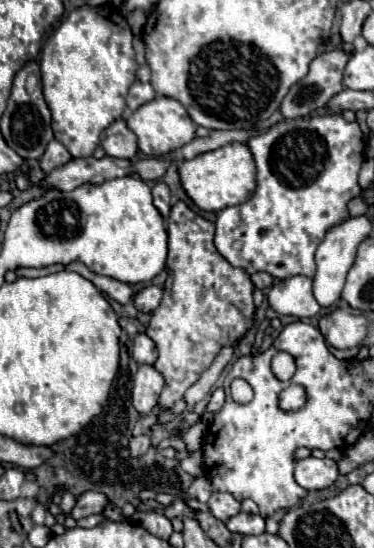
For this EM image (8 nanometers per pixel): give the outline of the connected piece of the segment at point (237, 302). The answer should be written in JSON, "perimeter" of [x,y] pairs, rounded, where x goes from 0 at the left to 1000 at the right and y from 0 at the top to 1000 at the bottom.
{"perimeter":[[[468,369],[457,376],[447,398],[447,423],[452,423],[452,467],[447,467],[447,496],[452,511],[436,526],[430,555],[404,569],[404,588],[393,595],[393,613],[420,631],[420,657],[414,672],[441,686],[441,708],[430,715],[425,737],[436,745],[457,745],[473,730],[489,726],[495,712],[516,704],[537,679],[553,675],[596,631],[623,631],[639,624],[660,602],[676,595],[682,558],[676,558],[676,515],[671,504],[650,489],[623,489],[575,453],[575,409],[548,401],[537,391],[521,391],[495,369]]]}

